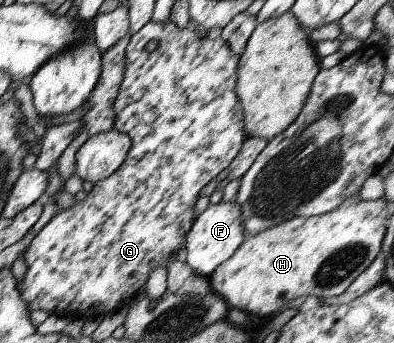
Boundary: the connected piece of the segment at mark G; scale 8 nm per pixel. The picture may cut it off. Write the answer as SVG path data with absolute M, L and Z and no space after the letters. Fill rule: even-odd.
M149 20L137 33L128 39L125 50L125 71L123 81L120 83L118 94L112 103L114 109L114 128L126 133L131 138L132 144L123 163L111 175L108 175L99 183L94 183L91 191L85 199L77 200L72 207L59 208L57 213L45 224L45 227L31 240L25 252L25 265L27 270L20 279L17 287L21 299L33 310L43 310L49 315L65 314L85 316L88 319L103 318L105 314L119 311L122 307L129 307L137 291L141 291L149 279L149 273L155 267L167 267L174 260L180 248L184 247L187 234L193 227L195 216L195 203L199 199L201 189L212 179L215 179L223 169L228 168L237 157L243 142L246 140L244 128L244 109L241 100L235 93L238 80L238 63L241 55L234 54L227 42L219 36L210 39L207 36L200 37L192 26L179 28L173 21L157 23ZM157 40L157 47L153 51L147 51L147 43Z

